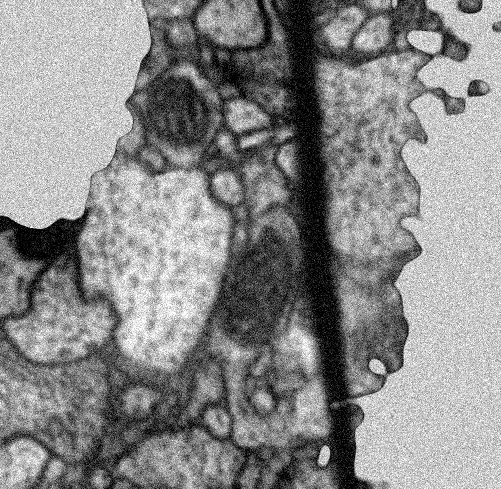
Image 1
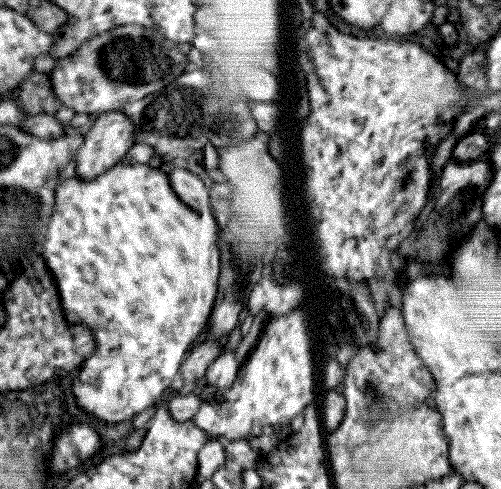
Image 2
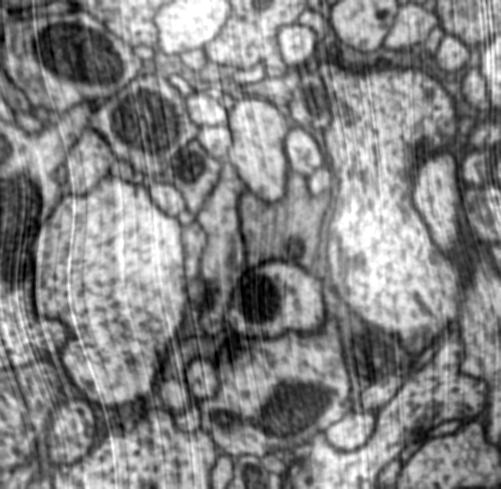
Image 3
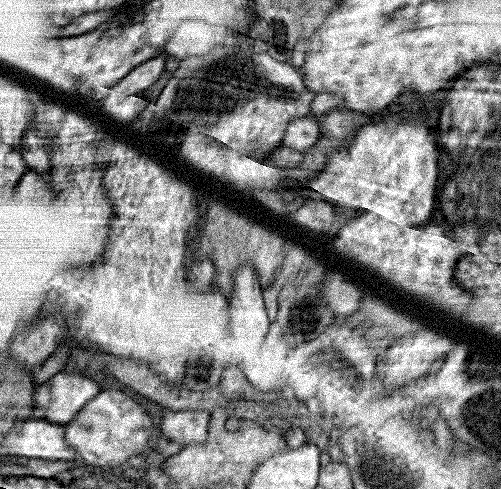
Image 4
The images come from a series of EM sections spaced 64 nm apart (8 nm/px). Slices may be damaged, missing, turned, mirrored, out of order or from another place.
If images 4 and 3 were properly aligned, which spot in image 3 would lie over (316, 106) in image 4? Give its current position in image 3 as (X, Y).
(197, 412)

